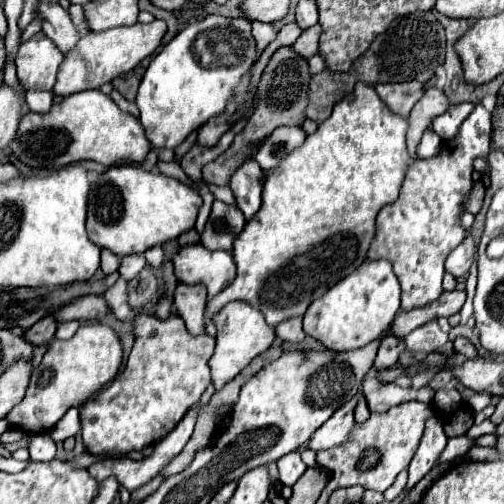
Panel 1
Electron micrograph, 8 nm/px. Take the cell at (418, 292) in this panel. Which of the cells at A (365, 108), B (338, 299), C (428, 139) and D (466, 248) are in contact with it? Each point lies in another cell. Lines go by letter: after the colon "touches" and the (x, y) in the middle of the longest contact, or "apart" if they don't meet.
A: touches (386, 205)
B: touches (395, 275)
C: touches (434, 155)
D: touches (451, 251)

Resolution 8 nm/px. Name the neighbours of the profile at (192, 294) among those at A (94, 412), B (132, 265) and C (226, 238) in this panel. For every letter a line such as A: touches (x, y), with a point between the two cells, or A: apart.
A: touches (185, 325)
B: apart
C: apart

